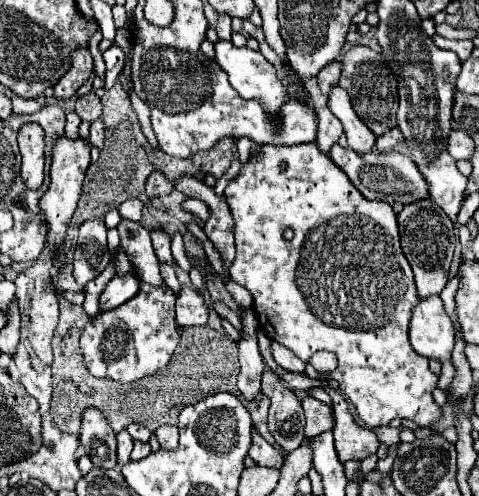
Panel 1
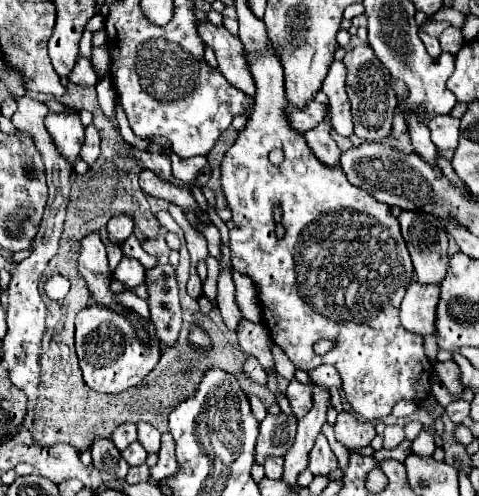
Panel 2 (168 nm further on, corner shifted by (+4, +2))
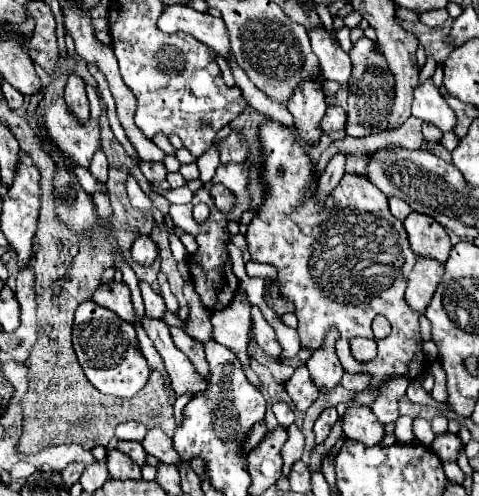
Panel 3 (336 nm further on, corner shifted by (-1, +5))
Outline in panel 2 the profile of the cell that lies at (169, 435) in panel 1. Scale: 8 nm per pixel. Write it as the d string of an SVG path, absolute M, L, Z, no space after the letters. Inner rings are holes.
M162 434L162 448L158 452L158 462L154 468L150 468L150 474L154 480L164 480L166 476L174 476L174 472L178 472L174 440L170 438L170 434Z

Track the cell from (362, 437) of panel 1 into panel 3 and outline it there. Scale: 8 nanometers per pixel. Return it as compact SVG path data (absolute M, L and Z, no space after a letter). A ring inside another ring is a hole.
M351 407L343 415L343 433L347 439L359 441L367 447L379 445L383 439L383 425L369 407Z

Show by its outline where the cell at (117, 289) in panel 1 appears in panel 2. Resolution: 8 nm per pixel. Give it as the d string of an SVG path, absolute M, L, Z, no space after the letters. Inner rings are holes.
M122 258L122 262L118 264L118 268L114 272L114 278L120 280L122 284L126 284L128 288L134 288L144 282L146 268L134 258Z

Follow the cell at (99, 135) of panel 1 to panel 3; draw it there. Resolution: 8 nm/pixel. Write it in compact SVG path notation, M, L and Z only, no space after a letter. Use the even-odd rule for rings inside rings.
M99 147L99 149L95 151L95 155L93 155L89 173L91 173L97 181L101 181L101 183L107 181L107 157L105 157L105 153L103 153L101 147Z

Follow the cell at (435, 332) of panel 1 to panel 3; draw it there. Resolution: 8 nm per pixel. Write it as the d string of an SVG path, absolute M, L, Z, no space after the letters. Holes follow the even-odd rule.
M417 257L417 263L407 281L407 293L405 293L407 305L417 313L425 313L441 279L443 279L443 265L425 257Z

